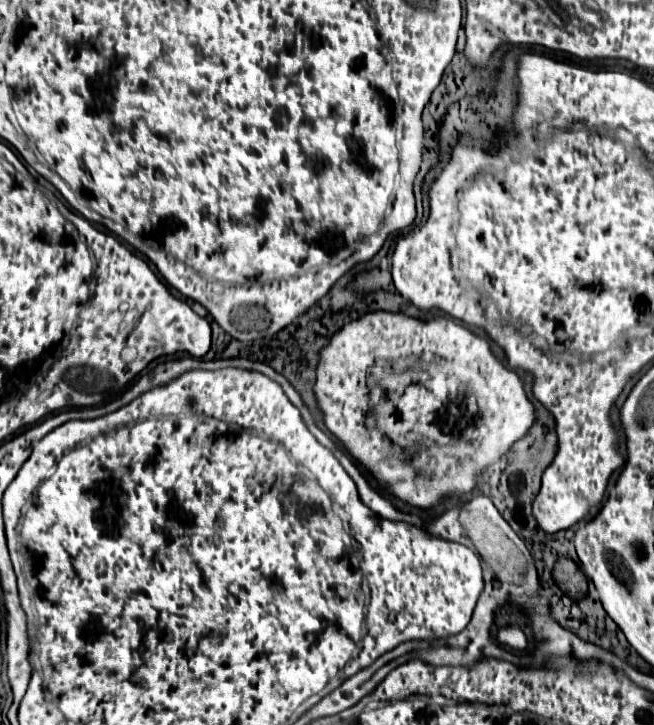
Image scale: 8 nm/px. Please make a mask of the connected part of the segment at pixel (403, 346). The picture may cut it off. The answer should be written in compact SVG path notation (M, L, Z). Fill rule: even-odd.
M378 310L378 312L366 312L358 320L352 320L350 324L344 324L342 330L338 330L336 334L332 334L330 344L326 344L320 350L320 358L318 358L318 366L316 366L314 396L316 396L318 410L322 412L322 420L324 420L326 428L336 436L337 440L344 446L343 448L349 452L354 460L357 460L356 462L362 464L361 466L370 471L378 486L384 492L388 492L392 496L398 496L406 504L416 506L416 508L421 510L429 510L433 506L436 506L444 496L460 496L460 494L472 492L478 486L478 482L480 482L482 474L486 472L486 468L490 464L494 464L500 456L504 456L512 448L514 442L518 442L520 438L524 438L526 432L532 428L532 424L536 420L536 410L534 410L532 402L528 400L528 396L524 392L524 380L516 372L508 370L496 358L496 354L492 352L490 342L486 338L476 336L470 328L462 326L460 322L456 322L452 318L444 318L444 316L436 316L432 320L422 322L422 320L409 317L401 312L382 312L382 310ZM364 408L368 408L368 410L372 408L372 412L374 412L374 418L376 418L374 430L368 428L368 426L364 426L364 414L368 412ZM422 450L430 450L428 456L432 456L432 460L430 460L432 466L428 466L428 464L426 466L416 464L416 460L420 458Z

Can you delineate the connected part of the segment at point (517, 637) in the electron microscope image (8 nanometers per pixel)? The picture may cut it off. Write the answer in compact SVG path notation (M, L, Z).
M510 626L510 628L502 628L498 632L498 642L504 646L510 646L514 650L524 650L526 648L526 636L518 626Z

